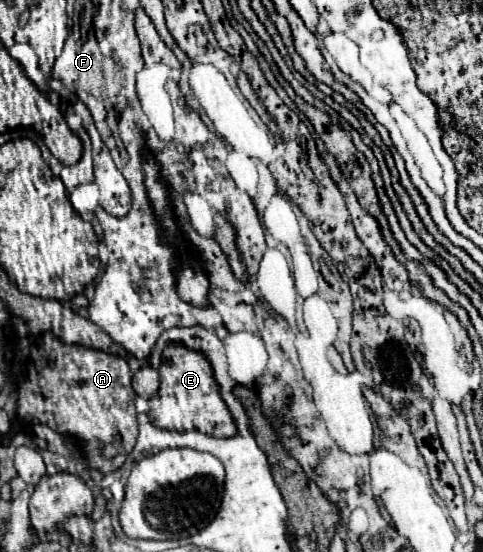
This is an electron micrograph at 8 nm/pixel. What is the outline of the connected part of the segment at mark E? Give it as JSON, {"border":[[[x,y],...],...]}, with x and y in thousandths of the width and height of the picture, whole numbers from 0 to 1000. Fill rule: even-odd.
{"border":[[[348,625],[335,643],[331,661],[331,705],[327,719],[306,726],[311,759],[331,777],[352,781],[393,781],[410,777],[439,792],[480,792],[489,788],[489,766],[455,719],[451,697],[439,683],[439,665],[418,639],[393,636],[377,625]]]}

